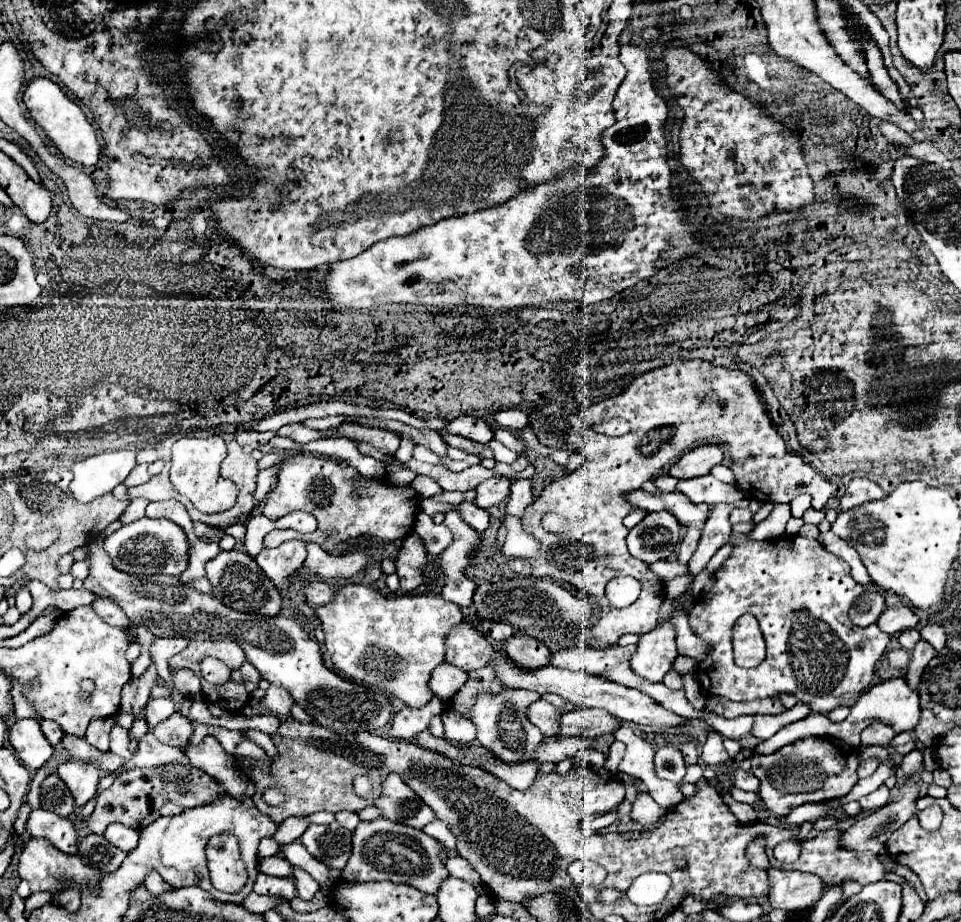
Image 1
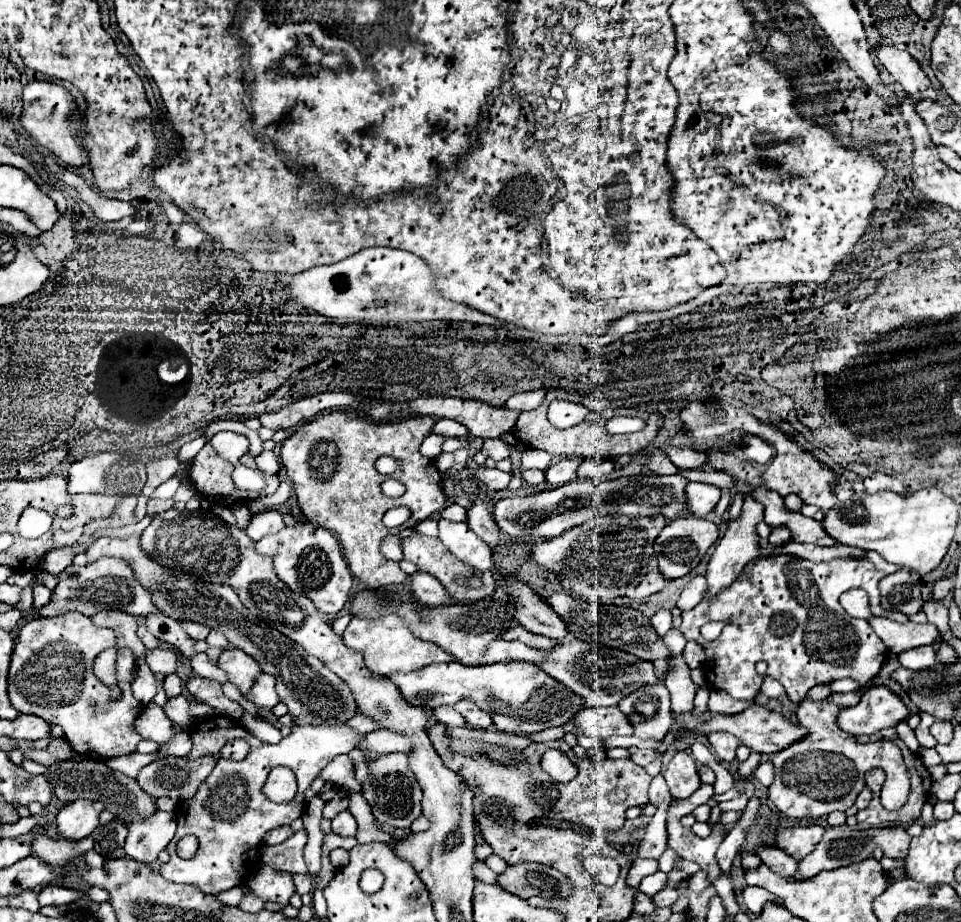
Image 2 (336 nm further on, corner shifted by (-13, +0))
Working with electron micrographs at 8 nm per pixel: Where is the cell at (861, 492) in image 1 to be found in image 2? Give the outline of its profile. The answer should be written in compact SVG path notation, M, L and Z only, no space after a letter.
M874 472L874 474L870 474L870 476L864 480L864 486L866 486L866 492L868 492L868 494L880 492L880 490L892 490L892 492L896 492L896 494L906 494L904 484L902 484L896 476L890 476L890 474L884 474L884 472Z

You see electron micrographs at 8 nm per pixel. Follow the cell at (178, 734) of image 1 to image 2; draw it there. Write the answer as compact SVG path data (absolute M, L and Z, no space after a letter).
M180 694L180 696L168 698L168 702L164 704L164 712L174 724L182 724L182 726L190 728L194 724L194 720L188 716L188 706L190 706L188 698Z

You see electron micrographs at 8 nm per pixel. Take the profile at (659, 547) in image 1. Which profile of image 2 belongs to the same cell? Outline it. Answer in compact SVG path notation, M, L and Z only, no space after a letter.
M686 516L686 518L676 518L674 522L668 522L666 528L660 532L654 544L654 552L660 564L660 572L668 578L682 578L686 576L692 568L700 564L704 558L706 550L718 540L718 526L706 518L696 518L696 516Z

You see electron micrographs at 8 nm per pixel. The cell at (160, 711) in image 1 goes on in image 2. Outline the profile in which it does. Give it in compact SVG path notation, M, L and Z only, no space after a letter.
M158 646L148 650L146 654L146 662L152 668L154 674L162 674L168 676L170 672L176 670L176 662L178 662L178 652L174 648L166 648L166 646Z

